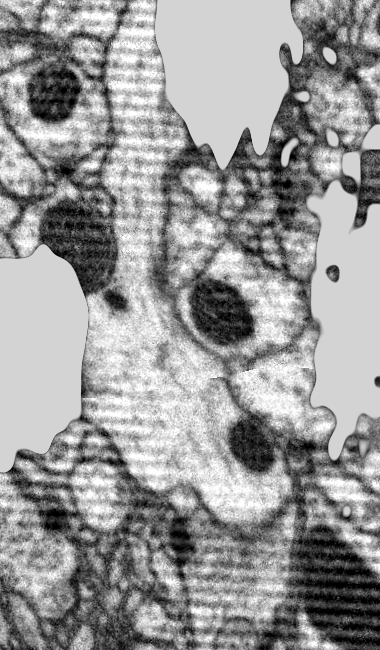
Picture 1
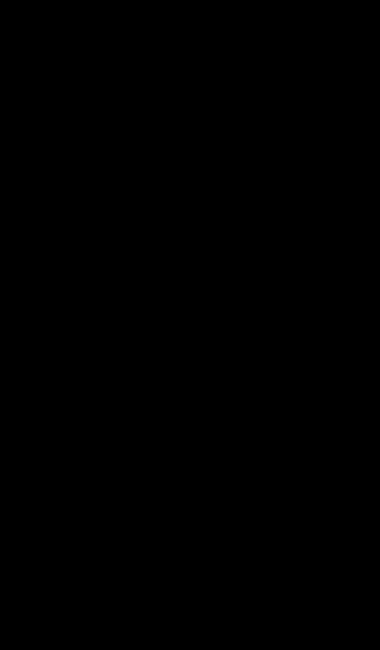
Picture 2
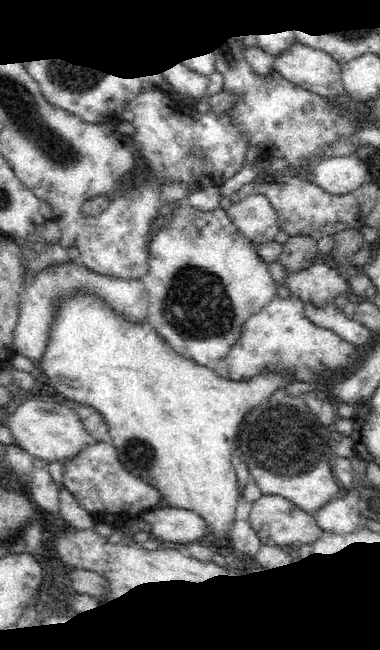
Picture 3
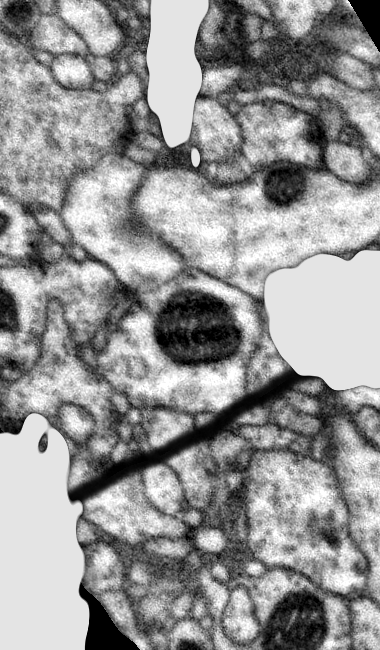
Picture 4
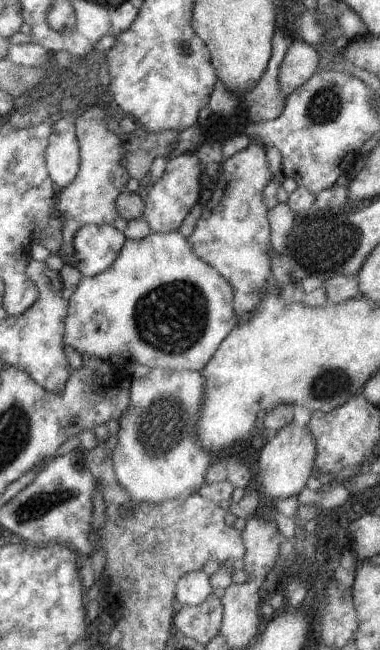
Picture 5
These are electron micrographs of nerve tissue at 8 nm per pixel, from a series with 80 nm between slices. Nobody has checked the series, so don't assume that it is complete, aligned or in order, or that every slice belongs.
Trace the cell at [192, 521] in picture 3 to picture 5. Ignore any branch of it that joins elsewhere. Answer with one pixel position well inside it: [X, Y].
[378, 391]

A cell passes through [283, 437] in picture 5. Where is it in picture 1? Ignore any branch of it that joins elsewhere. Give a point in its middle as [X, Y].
[104, 498]

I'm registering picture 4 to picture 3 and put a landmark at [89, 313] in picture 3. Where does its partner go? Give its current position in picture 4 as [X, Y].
[132, 231]

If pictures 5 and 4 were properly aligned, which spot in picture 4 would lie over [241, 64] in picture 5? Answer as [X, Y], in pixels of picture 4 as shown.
[367, 477]

